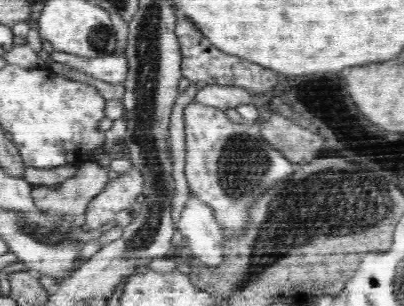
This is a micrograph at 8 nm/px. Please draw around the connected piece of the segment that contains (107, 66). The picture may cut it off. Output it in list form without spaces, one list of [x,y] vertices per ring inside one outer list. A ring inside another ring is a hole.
[[[54,50],[49,56],[55,62],[69,64],[71,68],[75,68],[79,72],[85,72],[85,74],[103,80],[107,84],[124,85],[125,78],[127,78],[127,70],[129,70],[129,63],[127,63],[125,52],[115,51],[107,56],[85,58]]]

